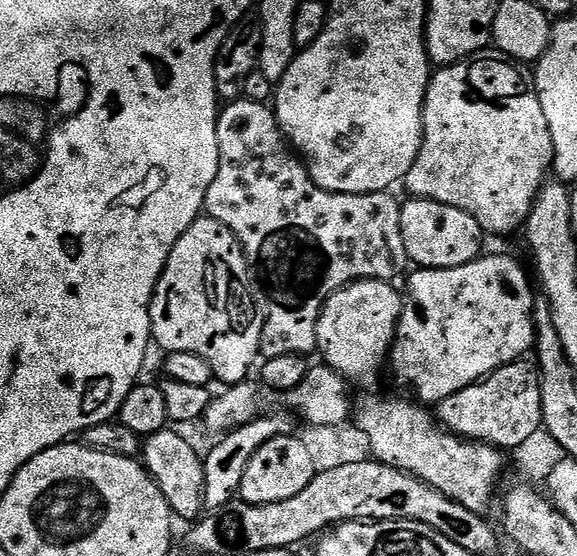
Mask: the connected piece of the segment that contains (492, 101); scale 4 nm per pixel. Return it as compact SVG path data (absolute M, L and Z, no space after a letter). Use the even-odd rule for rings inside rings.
M485 50L475 52L473 56L467 56L465 60L459 60L457 64L449 64L431 73L428 81L428 93L424 99L424 141L420 147L418 158L414 166L405 174L402 184L408 187L407 195L418 200L433 200L442 202L446 206L454 206L474 218L478 226L484 229L485 233L512 232L523 229L528 221L530 210L534 206L536 196L546 183L552 167L552 143L550 142L550 130L546 126L546 114L542 114L542 102L538 102L536 93L536 82L531 71L521 66L515 60L509 60L507 56L496 50Z

